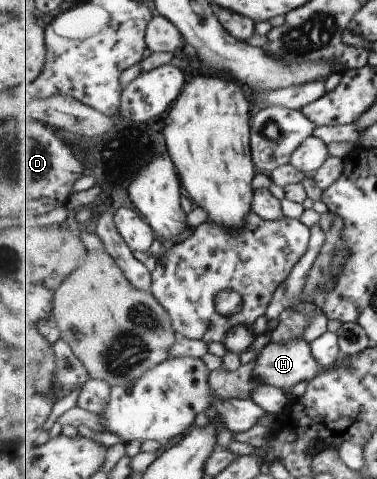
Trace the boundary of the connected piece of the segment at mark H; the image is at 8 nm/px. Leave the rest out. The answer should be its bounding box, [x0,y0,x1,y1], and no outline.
[254,337,328,388]

